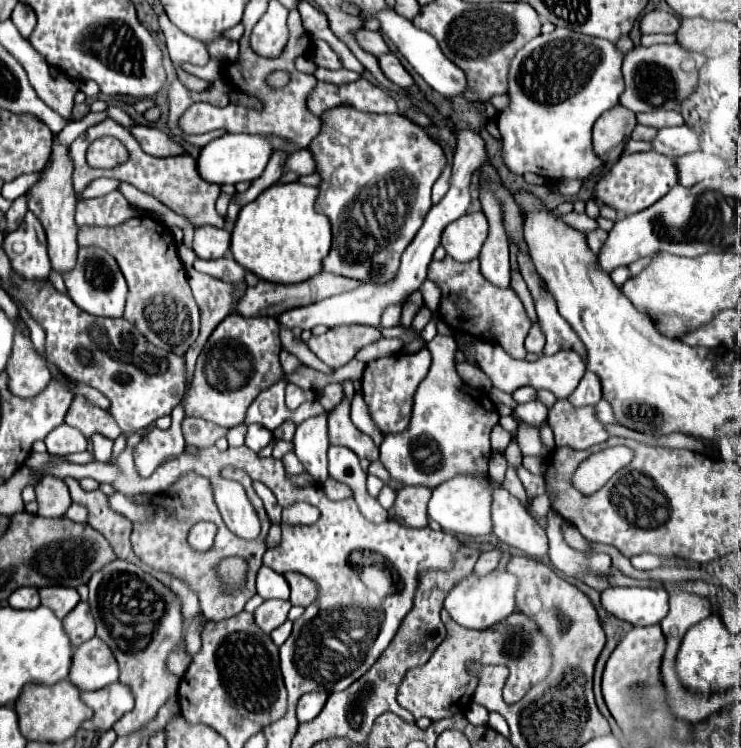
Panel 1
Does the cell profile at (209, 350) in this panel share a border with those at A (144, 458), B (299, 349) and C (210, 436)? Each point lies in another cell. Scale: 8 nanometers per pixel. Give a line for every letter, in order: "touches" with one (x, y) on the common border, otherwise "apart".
A: touches (184, 407)
B: touches (279, 337)
C: touches (207, 420)

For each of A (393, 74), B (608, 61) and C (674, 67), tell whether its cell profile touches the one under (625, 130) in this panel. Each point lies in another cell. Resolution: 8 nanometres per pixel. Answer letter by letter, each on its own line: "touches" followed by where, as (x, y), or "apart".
A: apart
B: touches (592, 134)
C: touches (627, 108)

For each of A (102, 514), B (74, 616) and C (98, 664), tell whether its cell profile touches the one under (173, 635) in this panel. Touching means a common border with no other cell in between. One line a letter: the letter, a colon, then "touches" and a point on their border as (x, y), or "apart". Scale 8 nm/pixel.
A: touches (129, 561)
B: touches (93, 617)
C: touches (111, 652)

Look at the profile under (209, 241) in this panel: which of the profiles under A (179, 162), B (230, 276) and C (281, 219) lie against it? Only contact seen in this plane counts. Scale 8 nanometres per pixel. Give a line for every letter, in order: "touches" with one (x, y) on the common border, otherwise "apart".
A: touches (212, 225)
B: touches (212, 258)
C: touches (230, 241)

